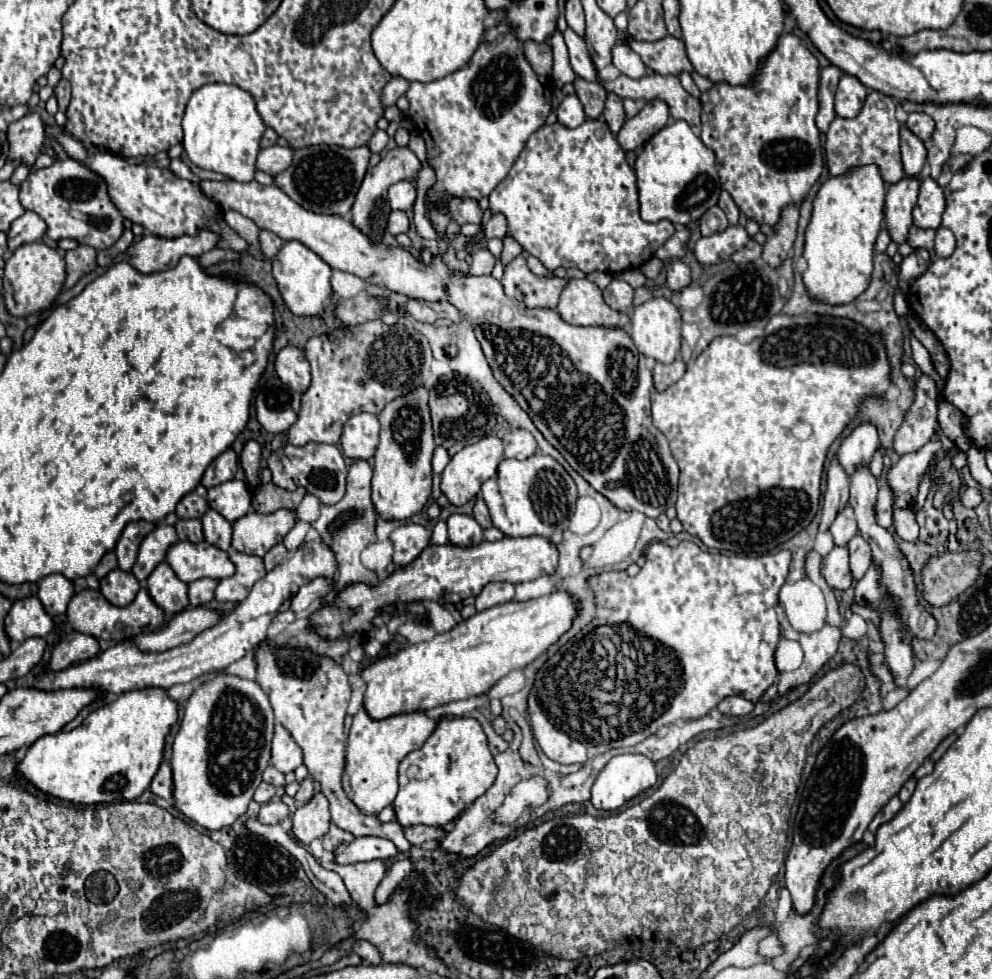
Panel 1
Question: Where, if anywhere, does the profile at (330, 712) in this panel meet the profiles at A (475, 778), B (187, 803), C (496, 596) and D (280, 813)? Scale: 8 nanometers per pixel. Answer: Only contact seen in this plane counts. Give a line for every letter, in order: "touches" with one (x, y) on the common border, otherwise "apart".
A: touches (399, 823)
B: touches (268, 699)
C: apart
D: apart

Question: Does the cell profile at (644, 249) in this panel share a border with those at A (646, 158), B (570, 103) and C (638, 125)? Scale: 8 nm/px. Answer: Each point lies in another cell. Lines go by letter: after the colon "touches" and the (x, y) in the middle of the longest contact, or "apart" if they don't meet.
A: touches (638, 206)
B: touches (569, 127)
C: touches (620, 144)

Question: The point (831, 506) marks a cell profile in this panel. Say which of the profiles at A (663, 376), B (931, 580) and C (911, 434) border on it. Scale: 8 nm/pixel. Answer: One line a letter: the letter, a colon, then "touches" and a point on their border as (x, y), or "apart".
A: apart
B: apart
C: apart

